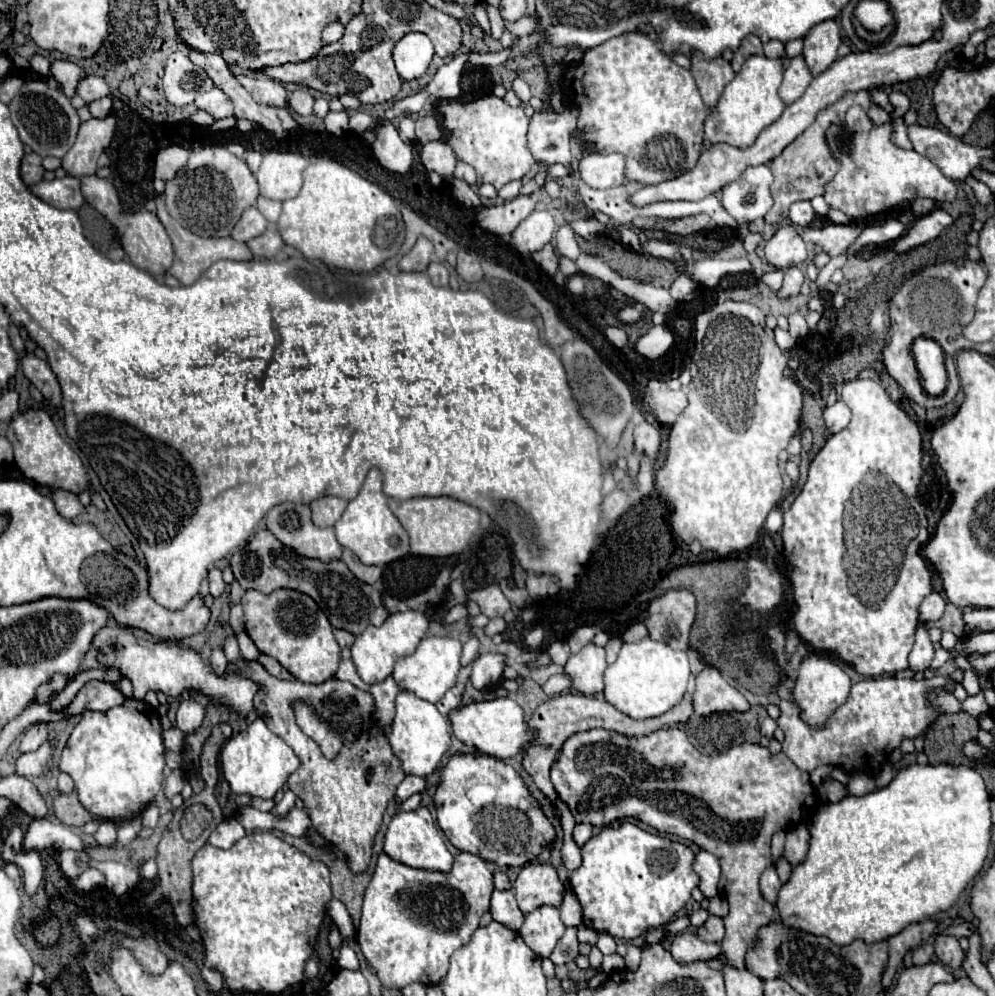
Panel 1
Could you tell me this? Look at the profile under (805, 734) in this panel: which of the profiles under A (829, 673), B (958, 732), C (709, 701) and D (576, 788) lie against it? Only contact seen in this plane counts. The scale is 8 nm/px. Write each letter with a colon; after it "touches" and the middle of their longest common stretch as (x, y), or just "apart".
A: touches (829, 716)
B: touches (931, 724)
C: apart
D: touches (793, 762)

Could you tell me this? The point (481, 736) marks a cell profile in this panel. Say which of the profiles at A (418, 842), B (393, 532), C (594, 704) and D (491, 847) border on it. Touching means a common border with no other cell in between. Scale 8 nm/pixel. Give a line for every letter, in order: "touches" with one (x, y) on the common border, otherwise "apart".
A: apart
B: apart
C: touches (531, 731)
D: touches (489, 755)

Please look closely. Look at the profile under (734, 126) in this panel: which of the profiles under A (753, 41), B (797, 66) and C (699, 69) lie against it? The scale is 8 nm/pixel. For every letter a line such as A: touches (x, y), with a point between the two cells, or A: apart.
A: touches (746, 59)
B: touches (779, 88)
C: touches (722, 91)

